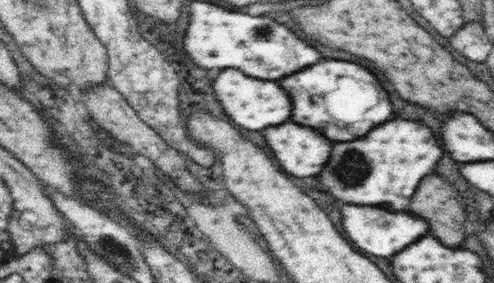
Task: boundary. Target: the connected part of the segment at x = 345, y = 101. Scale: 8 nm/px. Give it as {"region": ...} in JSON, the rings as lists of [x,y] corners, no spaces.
{"region":[[[323,60],[279,82],[285,90],[291,90],[291,96],[295,96],[295,118],[291,120],[301,126],[311,126],[335,142],[365,136],[373,126],[393,118],[387,92],[369,70],[353,62]]]}

